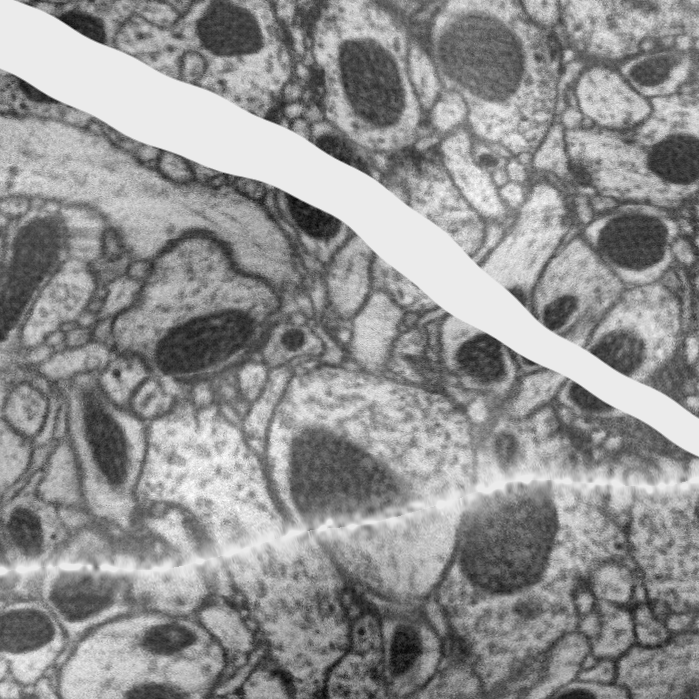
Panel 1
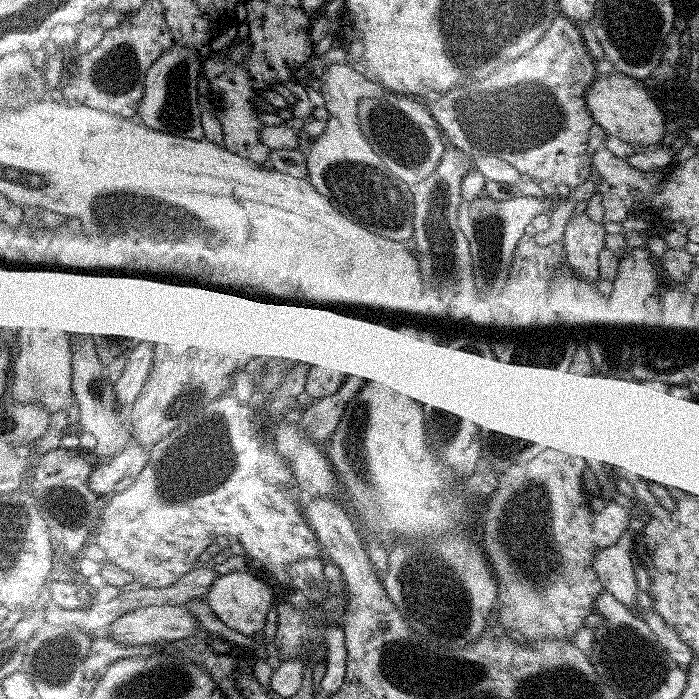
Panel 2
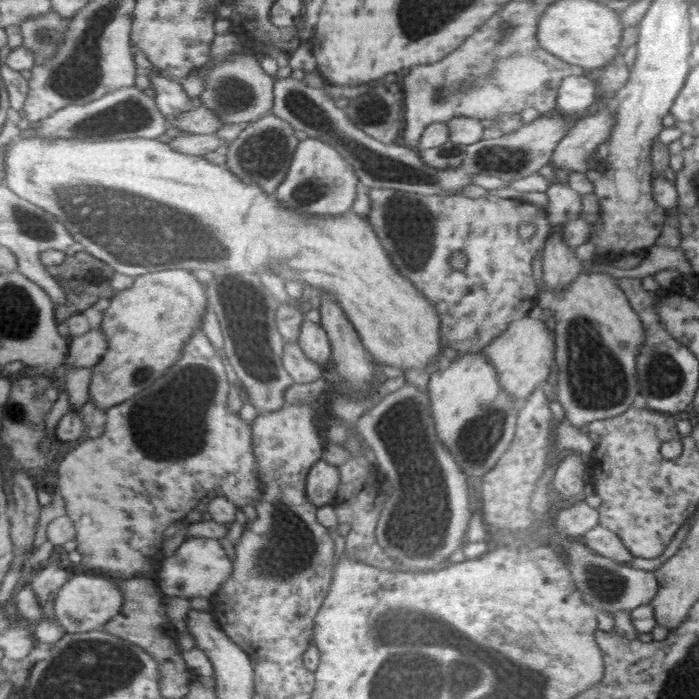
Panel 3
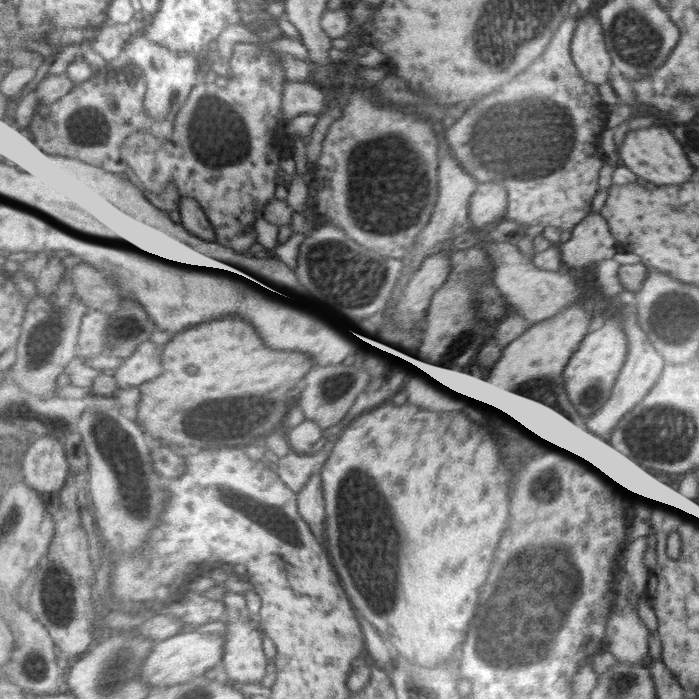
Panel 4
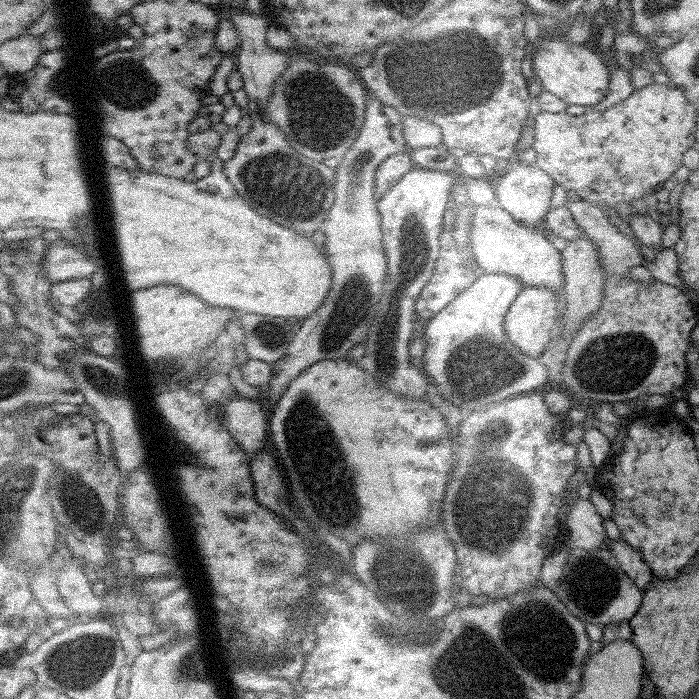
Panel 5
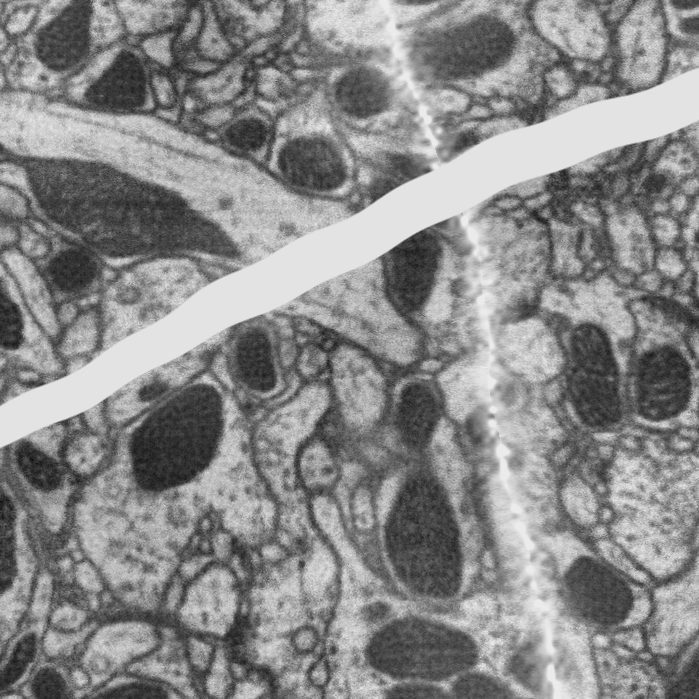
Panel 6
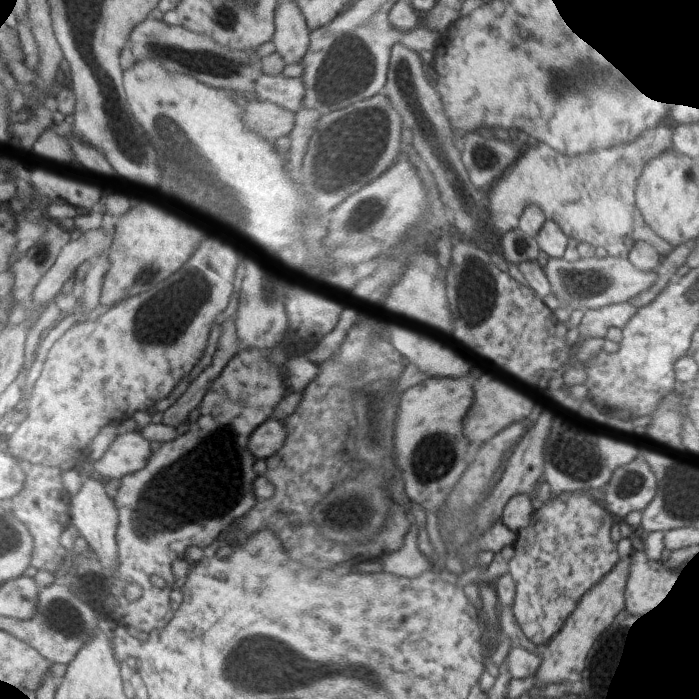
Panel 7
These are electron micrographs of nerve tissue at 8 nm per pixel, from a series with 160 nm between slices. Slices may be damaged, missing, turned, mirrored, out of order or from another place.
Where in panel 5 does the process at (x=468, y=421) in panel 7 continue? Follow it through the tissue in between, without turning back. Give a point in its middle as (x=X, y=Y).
(x=532, y=316)

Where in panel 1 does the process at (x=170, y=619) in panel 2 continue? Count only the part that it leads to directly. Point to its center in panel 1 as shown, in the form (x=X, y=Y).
(x=175, y=589)

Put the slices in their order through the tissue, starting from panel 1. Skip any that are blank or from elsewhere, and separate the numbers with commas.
1, 4, 5, 2, 6, 3, 7

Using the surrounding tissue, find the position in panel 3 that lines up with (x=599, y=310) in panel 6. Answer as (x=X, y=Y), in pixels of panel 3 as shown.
(x=594, y=293)

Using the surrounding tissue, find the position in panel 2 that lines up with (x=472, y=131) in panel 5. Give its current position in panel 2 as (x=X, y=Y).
(x=537, y=168)

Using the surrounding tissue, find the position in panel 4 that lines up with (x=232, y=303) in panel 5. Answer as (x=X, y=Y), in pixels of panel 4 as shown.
(x=289, y=357)

